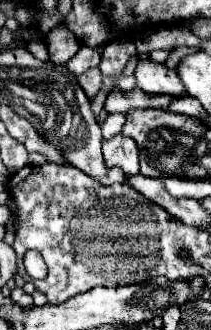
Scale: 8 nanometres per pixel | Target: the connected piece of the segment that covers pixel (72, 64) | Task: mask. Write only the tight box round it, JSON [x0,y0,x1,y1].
[67,45,100,75]

